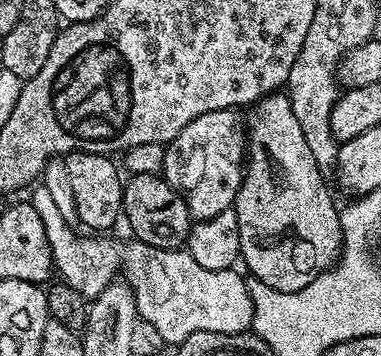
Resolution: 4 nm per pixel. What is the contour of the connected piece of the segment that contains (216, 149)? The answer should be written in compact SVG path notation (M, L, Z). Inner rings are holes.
M237 109L207 111L207 115L199 115L199 119L191 119L191 123L187 123L187 127L183 127L183 131L179 131L179 135L175 135L175 139L165 145L165 168L163 170L163 177L180 193L182 199L186 201L187 211L190 213L194 222L206 221L207 219L213 218L214 215L219 215L219 211L231 209L234 201L237 200L237 192L241 186L243 176L243 166L247 161L247 125L243 117L241 121L239 114L240 112Z

